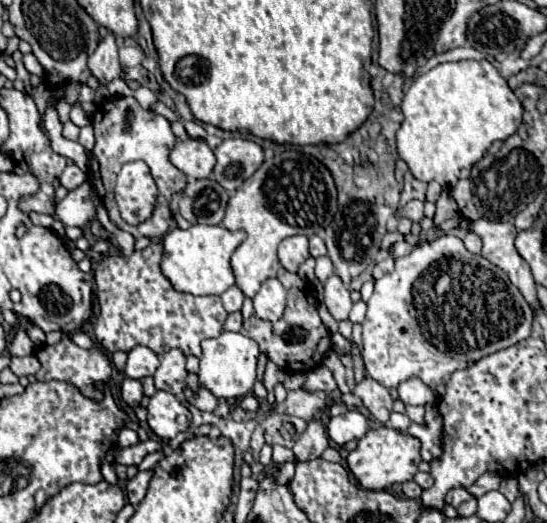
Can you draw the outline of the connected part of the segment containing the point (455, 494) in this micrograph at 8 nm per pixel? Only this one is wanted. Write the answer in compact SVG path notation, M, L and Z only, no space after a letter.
M451 489L445 497L445 503L453 505L453 507L459 507L463 501L469 501L471 499L471 493L467 489Z

